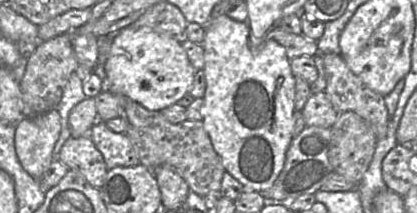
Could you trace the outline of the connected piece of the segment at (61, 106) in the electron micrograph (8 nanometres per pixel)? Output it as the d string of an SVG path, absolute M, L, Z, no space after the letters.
M73 72L63 92L62 99L56 108L61 117L61 132L53 149L55 158L59 158L62 146L71 137L71 130L68 122L71 110L75 105L86 98L83 92L83 81L77 76L76 72Z

